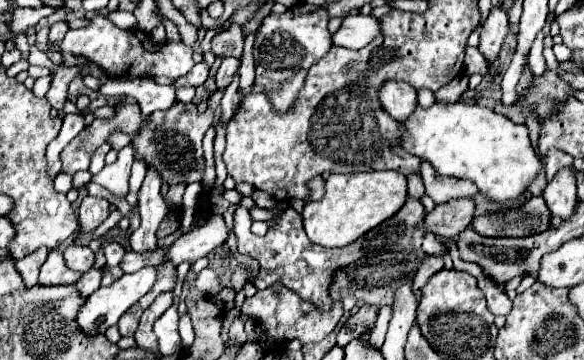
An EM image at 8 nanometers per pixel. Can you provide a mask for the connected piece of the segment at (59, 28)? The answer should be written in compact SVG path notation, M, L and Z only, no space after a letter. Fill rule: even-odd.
M56 21L56 23L50 27L50 43L62 41L62 37L66 35L66 31L68 31L68 23L66 23L66 21Z

